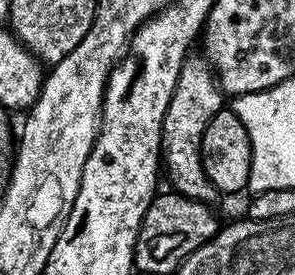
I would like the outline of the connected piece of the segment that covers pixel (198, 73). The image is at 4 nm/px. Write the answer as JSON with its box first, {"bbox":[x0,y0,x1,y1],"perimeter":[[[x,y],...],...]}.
{"bbox":[162,55,224,205],"perimeter":[[[187,55],[185,62],[182,63],[180,78],[176,82],[176,90],[172,90],[172,98],[168,102],[168,110],[164,114],[164,126],[162,127],[162,160],[164,161],[164,176],[170,179],[169,187],[178,192],[181,196],[187,196],[193,200],[203,200],[208,205],[215,203],[214,199],[220,196],[214,183],[206,176],[206,171],[202,165],[202,135],[212,122],[212,118],[218,112],[223,111],[224,93],[218,87],[217,79],[213,68],[206,63],[201,55]]]}

